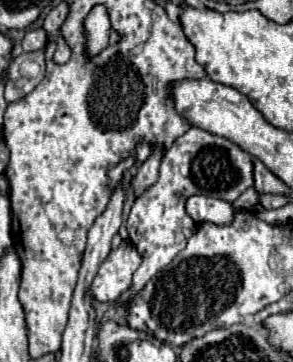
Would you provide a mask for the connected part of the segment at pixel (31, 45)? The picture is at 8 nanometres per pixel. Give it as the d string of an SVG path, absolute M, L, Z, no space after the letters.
M34 28L34 30L26 32L26 36L24 36L24 40L22 40L22 48L24 48L24 52L34 52L36 50L43 48L46 43L46 32L43 31L43 39L40 39L39 34L36 34L36 28Z

